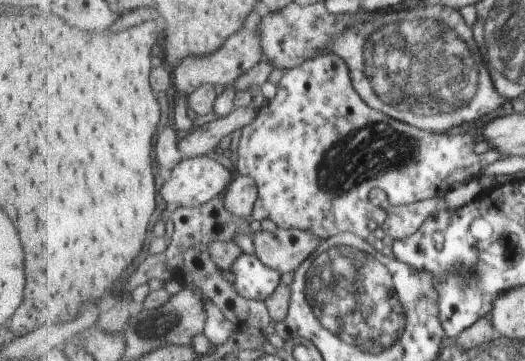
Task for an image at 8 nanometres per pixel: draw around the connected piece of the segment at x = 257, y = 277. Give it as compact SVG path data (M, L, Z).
M256 254L241 255L232 272L238 291L253 301L266 301L281 284L281 273L259 260Z

